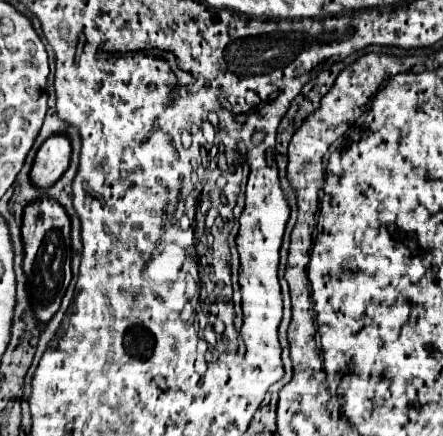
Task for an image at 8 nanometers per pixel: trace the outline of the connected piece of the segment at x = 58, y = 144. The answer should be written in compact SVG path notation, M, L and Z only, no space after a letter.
M54 135L38 149L30 171L30 181L38 189L48 189L62 177L62 173L68 169L68 163L70 141L64 135Z

